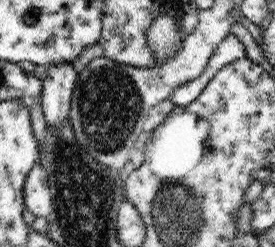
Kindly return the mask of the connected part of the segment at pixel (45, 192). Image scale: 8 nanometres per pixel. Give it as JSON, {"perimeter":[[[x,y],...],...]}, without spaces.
{"perimeter":[[[39,162],[31,167],[24,182],[24,205],[36,217],[48,218],[52,212],[53,195],[45,167]]]}

